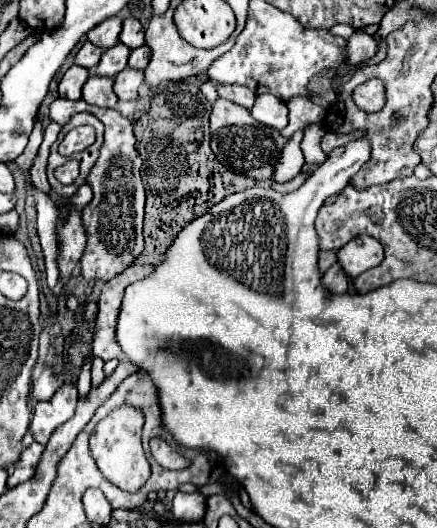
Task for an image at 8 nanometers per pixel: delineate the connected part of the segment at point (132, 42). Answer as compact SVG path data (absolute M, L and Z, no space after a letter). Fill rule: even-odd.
M125 17L119 41L123 45L127 45L129 49L137 49L137 47L145 45L145 29L143 29L143 25L135 17Z

